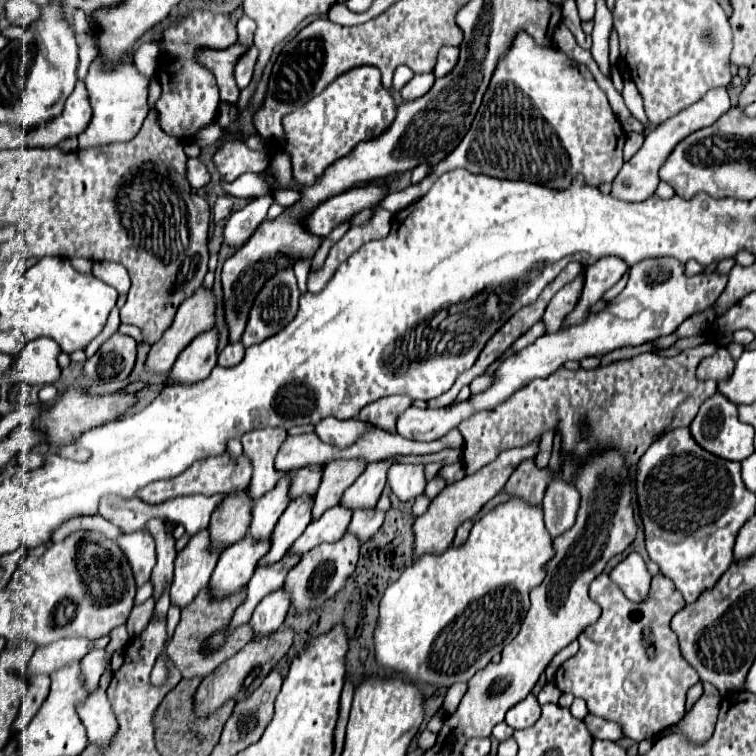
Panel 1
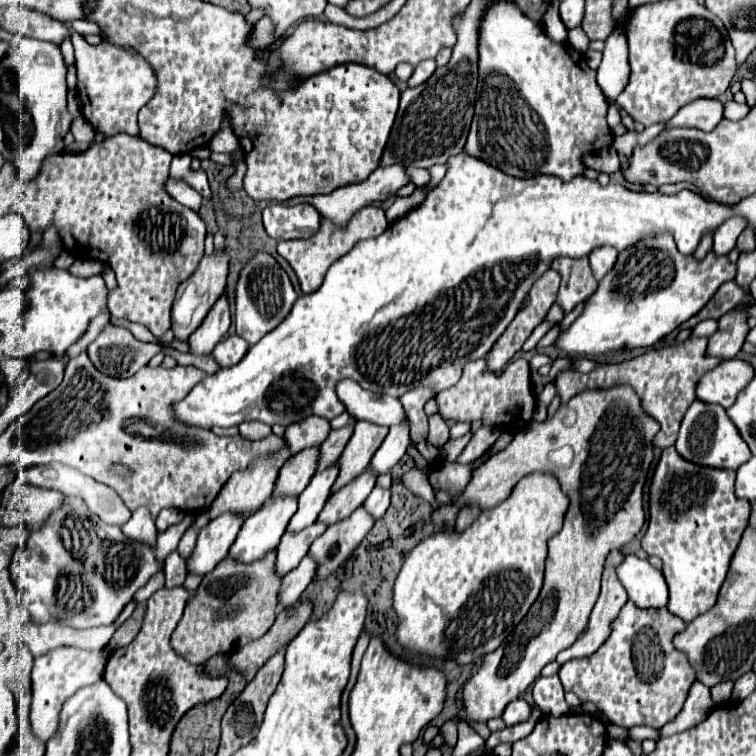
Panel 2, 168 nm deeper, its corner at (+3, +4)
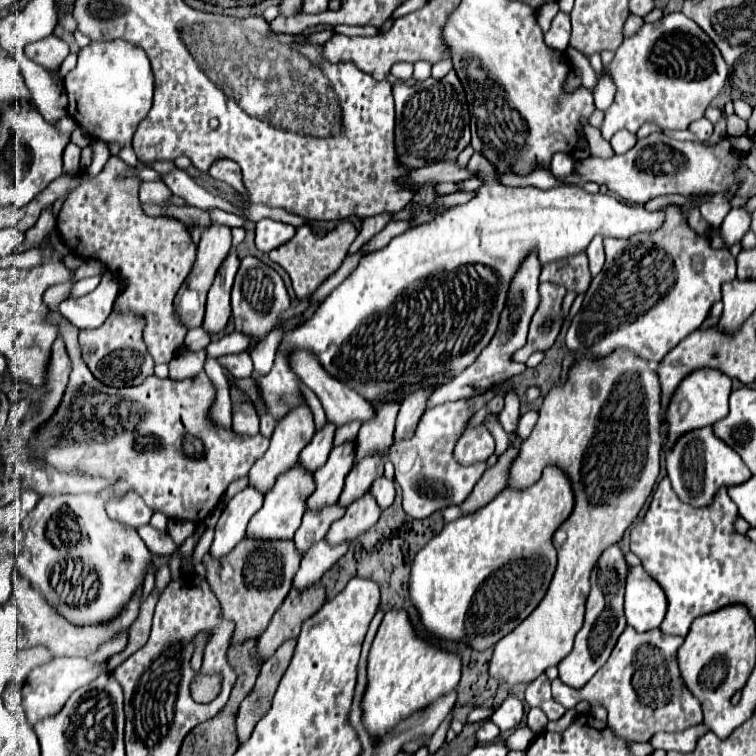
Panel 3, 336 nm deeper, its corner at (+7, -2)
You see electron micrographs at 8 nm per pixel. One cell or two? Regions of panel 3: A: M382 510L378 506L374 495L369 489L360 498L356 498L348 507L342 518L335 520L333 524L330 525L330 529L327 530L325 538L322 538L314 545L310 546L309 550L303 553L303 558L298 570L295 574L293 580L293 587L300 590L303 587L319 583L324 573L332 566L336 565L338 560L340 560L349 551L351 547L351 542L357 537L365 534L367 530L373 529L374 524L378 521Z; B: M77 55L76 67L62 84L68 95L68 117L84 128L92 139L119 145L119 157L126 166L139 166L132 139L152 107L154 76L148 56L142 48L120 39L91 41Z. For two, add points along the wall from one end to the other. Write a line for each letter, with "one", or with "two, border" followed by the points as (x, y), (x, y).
A: two, border (325, 536), (331, 544), (344, 540), (350, 543)
B: one

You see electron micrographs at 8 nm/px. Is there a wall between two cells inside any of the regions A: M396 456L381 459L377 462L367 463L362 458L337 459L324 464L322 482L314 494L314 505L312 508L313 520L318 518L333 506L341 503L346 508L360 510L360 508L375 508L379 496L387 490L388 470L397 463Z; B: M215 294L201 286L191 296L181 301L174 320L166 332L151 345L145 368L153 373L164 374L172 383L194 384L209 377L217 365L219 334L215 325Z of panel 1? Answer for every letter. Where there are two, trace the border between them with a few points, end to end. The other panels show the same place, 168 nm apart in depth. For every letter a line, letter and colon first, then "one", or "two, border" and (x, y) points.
A: two, border (368, 463), (342, 493), (340, 502)
B: two, border (214, 327), (203, 331), (180, 353), (167, 375)

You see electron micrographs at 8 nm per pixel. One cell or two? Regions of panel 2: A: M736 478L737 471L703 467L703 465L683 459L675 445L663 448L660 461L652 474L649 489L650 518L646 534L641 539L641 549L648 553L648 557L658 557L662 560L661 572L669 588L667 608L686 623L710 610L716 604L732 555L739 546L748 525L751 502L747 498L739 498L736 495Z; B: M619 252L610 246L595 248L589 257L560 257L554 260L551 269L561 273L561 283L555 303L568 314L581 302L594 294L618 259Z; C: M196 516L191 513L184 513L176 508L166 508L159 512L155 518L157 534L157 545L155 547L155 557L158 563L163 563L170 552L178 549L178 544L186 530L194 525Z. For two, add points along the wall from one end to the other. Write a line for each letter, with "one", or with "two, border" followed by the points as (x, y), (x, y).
A: one
B: two, border (589, 257), (589, 267), (593, 278), (598, 283)
C: two, border (185, 513), (177, 523), (159, 532)

